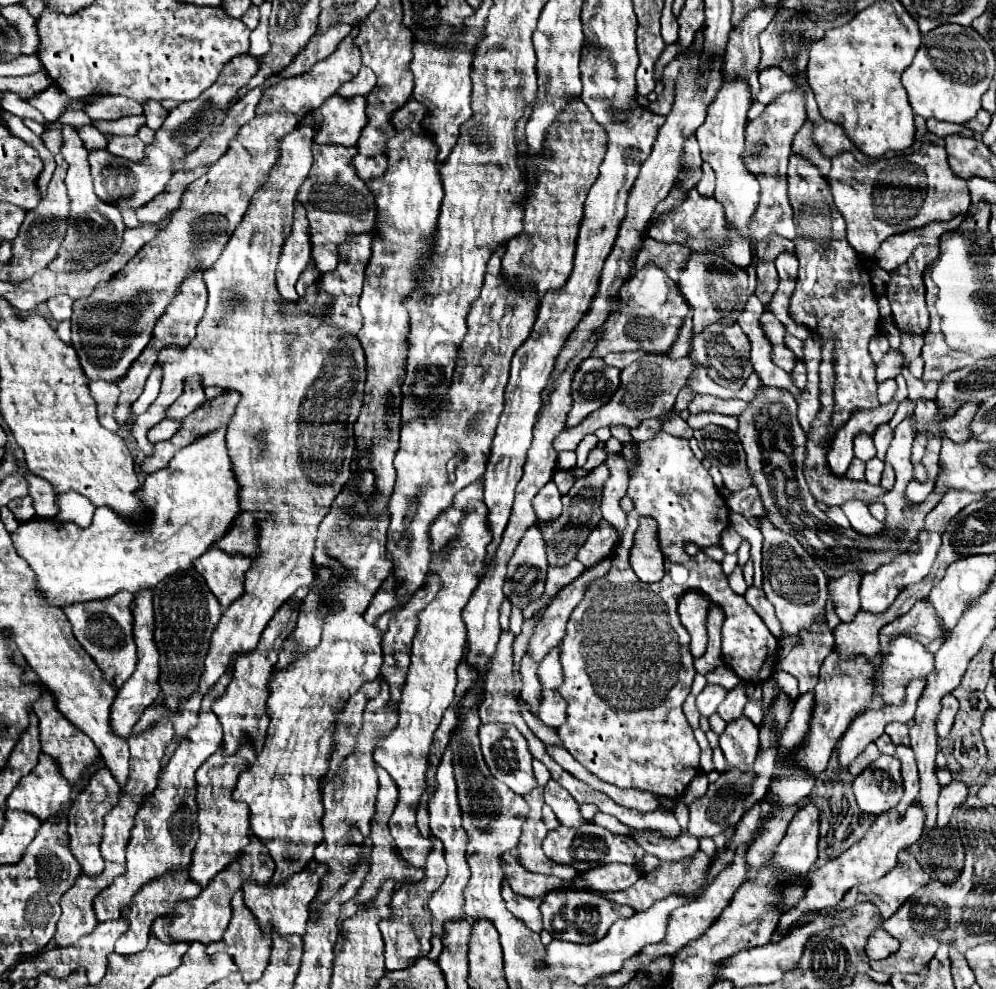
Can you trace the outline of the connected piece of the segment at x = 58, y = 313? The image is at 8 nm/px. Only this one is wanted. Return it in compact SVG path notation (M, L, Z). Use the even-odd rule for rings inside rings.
M54 296L48 300L48 308L52 312L52 318L56 322L62 322L62 320L68 320L72 316L72 298L70 296Z

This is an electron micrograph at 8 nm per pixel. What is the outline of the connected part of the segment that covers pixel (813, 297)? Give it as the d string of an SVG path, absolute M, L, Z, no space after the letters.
M792 154L788 164L788 196L794 210L794 224L800 238L796 244L796 258L800 262L796 290L790 300L790 316L794 322L808 326L820 340L834 340L834 416L830 438L848 420L854 408L876 408L876 366L868 354L868 342L880 332L880 314L876 292L870 274L864 270L860 256L848 244L844 232L846 224L832 202L830 184L820 170L804 156Z

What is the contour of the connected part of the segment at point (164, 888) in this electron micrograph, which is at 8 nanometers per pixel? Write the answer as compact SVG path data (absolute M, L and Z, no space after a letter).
M176 872L176 876L166 876L166 880L158 880L152 884L146 884L138 894L136 900L132 900L134 906L124 910L124 920L128 922L130 930L116 942L114 952L122 954L122 956L132 956L138 954L146 948L148 938L150 938L150 926L152 920L156 920L158 916L166 916L172 912L172 908L176 908L178 902L186 902L192 900L194 896L198 896L202 890L196 888L196 884L192 884L192 880L188 880L188 872Z

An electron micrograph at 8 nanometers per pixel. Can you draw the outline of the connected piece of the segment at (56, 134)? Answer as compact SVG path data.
M44 122L44 134L42 140L50 152L60 152L60 144L64 144L62 128L56 122Z

